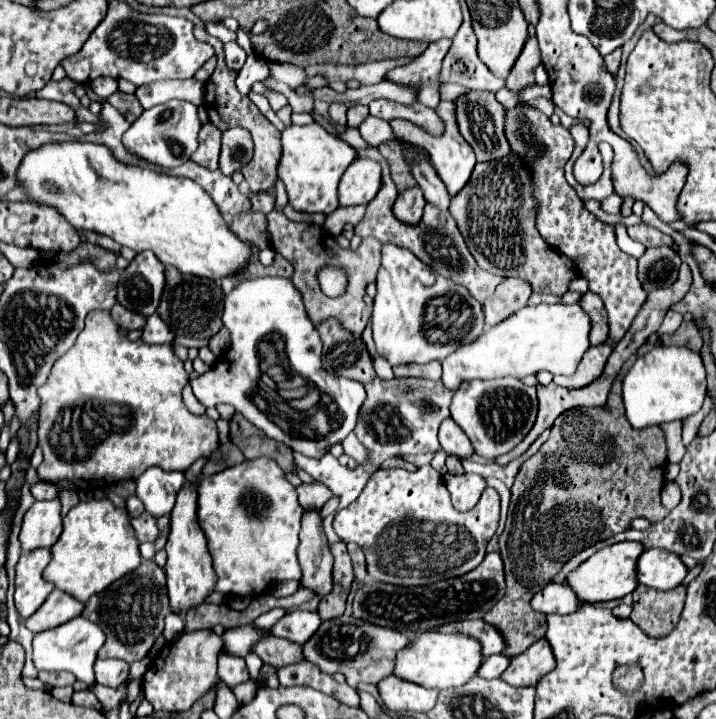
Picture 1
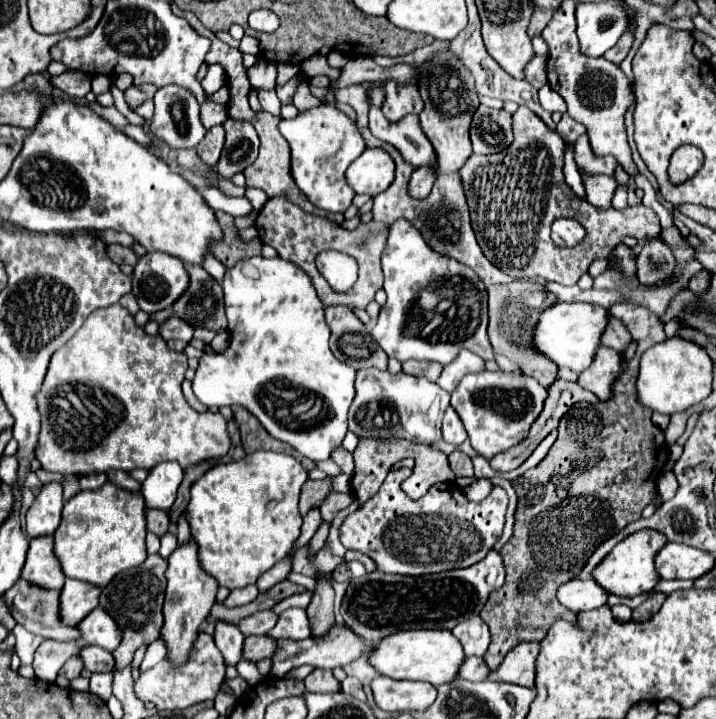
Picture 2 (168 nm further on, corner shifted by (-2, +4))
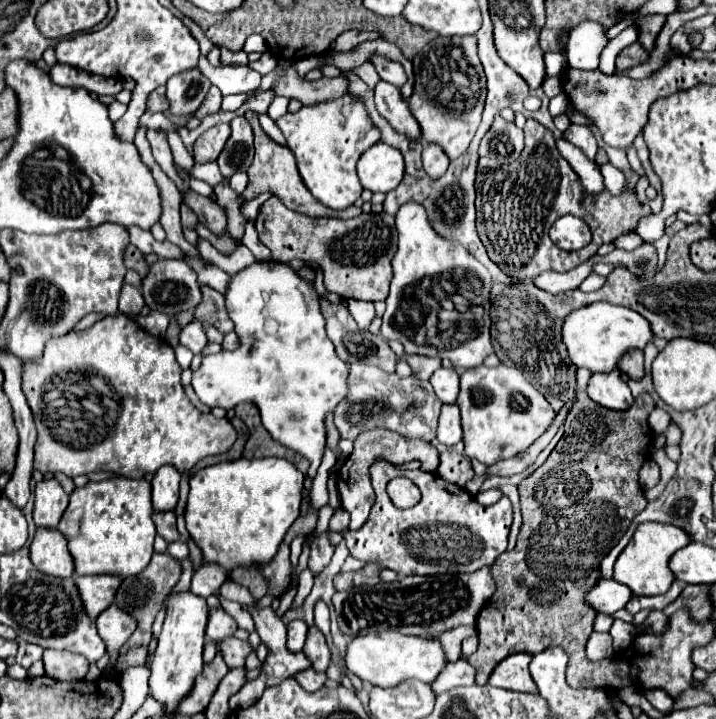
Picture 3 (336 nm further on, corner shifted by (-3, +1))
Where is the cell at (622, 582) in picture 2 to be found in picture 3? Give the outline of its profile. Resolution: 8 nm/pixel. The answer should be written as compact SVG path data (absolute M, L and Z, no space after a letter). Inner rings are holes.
M642 523L634 537L630 539L630 543L626 545L626 549L620 553L620 557L614 563L614 579L618 583L624 583L632 589L634 595L642 597L642 595L660 595L666 593L670 589L670 585L674 583L674 573L668 567L670 557L686 547L690 543L690 535L676 527L676 525L668 525L668 523Z

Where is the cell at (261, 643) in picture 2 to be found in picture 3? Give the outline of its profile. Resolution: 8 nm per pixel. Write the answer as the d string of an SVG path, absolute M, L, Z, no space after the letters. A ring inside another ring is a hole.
M228 637L228 639L218 641L216 649L224 657L224 661L226 661L226 665L230 669L242 667L244 661L246 661L246 657L248 657L248 653L252 651L252 647L248 645L248 641L240 641L236 637Z

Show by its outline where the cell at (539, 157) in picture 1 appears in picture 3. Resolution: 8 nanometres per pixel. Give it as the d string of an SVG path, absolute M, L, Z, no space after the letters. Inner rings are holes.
M564 215L554 221L550 227L550 239L566 251L576 251L582 249L590 243L592 235L588 225L582 219L576 219L574 215Z

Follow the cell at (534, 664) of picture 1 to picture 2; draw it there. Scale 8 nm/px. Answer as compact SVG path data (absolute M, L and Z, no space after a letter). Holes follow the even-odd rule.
M523 642L517 648L513 648L501 666L491 672L489 680L497 682L509 682L533 688L535 684L535 660L539 656L541 646L537 642Z

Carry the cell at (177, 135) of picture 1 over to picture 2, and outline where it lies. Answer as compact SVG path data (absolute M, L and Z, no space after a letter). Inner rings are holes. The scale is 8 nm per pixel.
M175 84L163 86L155 94L155 114L149 120L149 130L155 138L163 140L169 148L195 148L205 138L205 126L199 118L199 104L185 88Z

